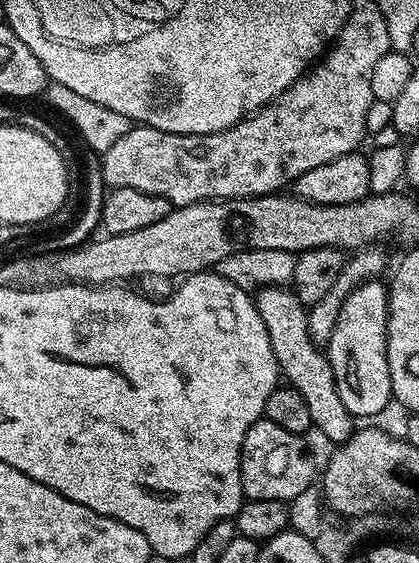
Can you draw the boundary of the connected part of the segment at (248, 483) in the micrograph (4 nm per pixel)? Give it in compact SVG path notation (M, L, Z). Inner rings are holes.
M259 419L247 430L241 447L241 481L246 497L251 500L284 500L290 502L297 494L315 484L313 460L305 449L306 441L275 426L275 422Z

